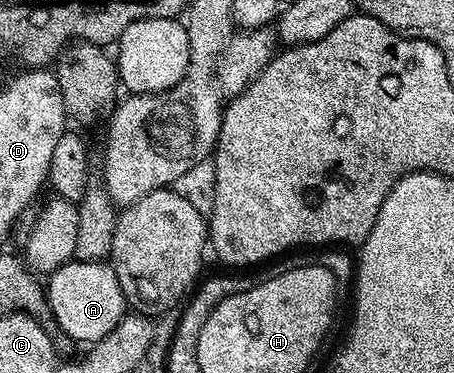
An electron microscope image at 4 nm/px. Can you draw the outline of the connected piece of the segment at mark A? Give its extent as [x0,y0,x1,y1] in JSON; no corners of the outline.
[45,261,125,345]

